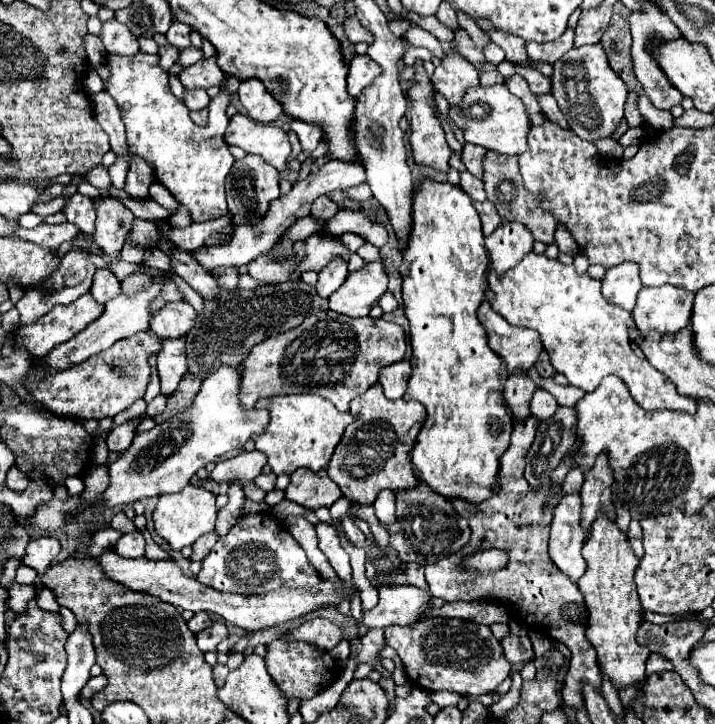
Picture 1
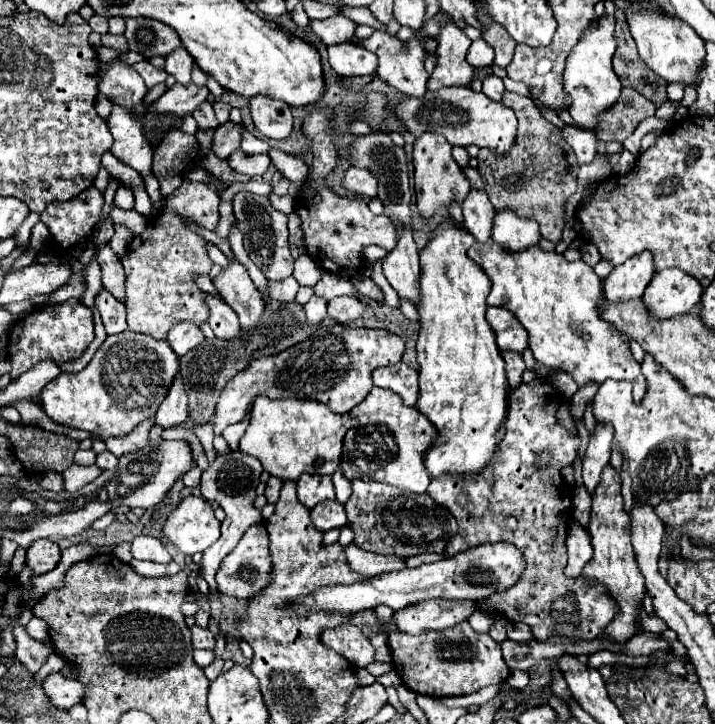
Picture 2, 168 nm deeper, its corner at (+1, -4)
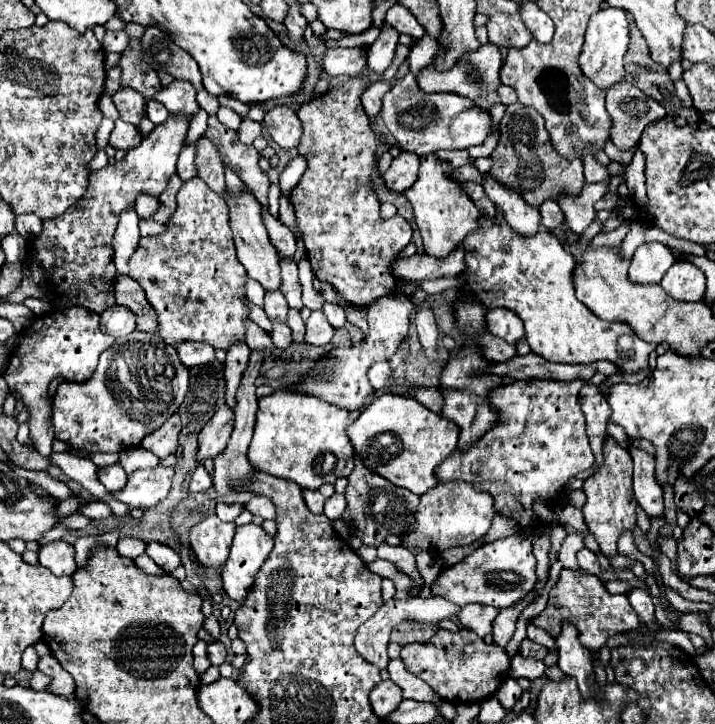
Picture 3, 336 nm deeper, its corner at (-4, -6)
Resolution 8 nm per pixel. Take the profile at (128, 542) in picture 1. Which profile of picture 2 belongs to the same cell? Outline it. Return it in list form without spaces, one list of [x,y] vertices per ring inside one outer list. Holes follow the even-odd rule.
[[[138,535],[132,541],[132,555],[134,559],[144,559],[144,561],[154,561],[154,563],[170,563],[172,557],[162,545],[160,539],[150,537],[150,535]]]

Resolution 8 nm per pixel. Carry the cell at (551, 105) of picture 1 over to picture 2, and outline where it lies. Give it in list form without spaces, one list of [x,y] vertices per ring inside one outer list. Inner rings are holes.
[[[566,125],[562,135],[566,135],[566,143],[574,149],[580,163],[594,161],[596,145],[598,145],[598,137],[594,131],[584,131],[584,129],[576,129],[576,127]]]

